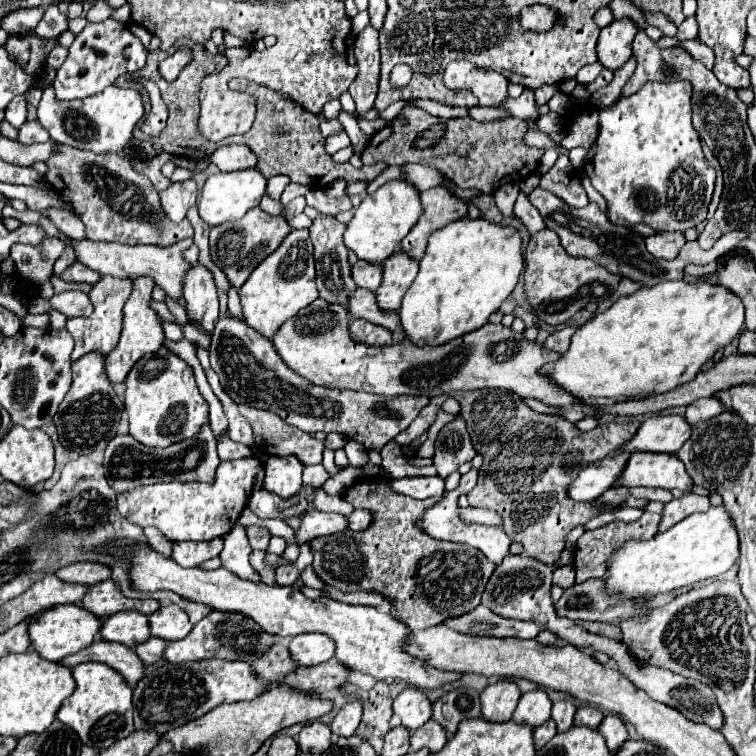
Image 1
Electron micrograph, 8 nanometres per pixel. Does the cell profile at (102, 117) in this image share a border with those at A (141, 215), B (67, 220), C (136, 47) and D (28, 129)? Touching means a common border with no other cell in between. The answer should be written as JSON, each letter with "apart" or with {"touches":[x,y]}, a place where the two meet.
{"A":{"touches":[89,150]},"B":"apart","C":{"touches":[78,98]},"D":{"touches":[45,128]}}

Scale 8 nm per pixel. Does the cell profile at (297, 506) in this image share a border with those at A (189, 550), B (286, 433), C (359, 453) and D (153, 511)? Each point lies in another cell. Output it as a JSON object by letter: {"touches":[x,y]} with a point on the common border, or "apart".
{"A":"apart","B":"apart","C":"apart","D":{"touches":[248,498]}}

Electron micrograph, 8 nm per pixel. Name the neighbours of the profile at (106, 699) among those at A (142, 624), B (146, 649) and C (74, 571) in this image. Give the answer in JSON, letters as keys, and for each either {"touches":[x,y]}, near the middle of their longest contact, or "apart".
{"A":"apart","B":"apart","C":"apart"}

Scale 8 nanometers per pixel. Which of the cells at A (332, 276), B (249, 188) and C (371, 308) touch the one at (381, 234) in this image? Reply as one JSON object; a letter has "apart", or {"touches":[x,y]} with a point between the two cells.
{"A":{"touches":[343,238]},"B":"apart","C":"apart"}

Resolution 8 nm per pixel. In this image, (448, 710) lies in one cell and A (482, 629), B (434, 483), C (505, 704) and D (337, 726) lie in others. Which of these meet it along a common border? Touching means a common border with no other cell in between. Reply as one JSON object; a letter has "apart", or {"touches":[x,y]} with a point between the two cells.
{"A":"apart","B":"apart","C":{"touches":[479,706]},"D":"apart"}

